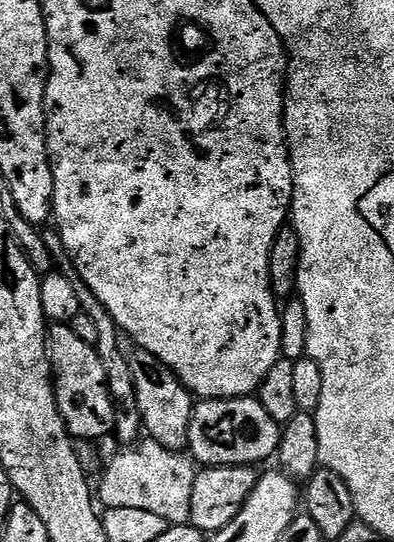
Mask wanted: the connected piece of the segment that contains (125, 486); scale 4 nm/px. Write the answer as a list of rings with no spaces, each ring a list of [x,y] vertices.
[[[144,440],[119,451],[106,465],[100,484],[96,486],[96,496],[103,509],[143,509],[163,517],[167,525],[184,526],[189,523],[192,486],[197,469],[187,455]]]

